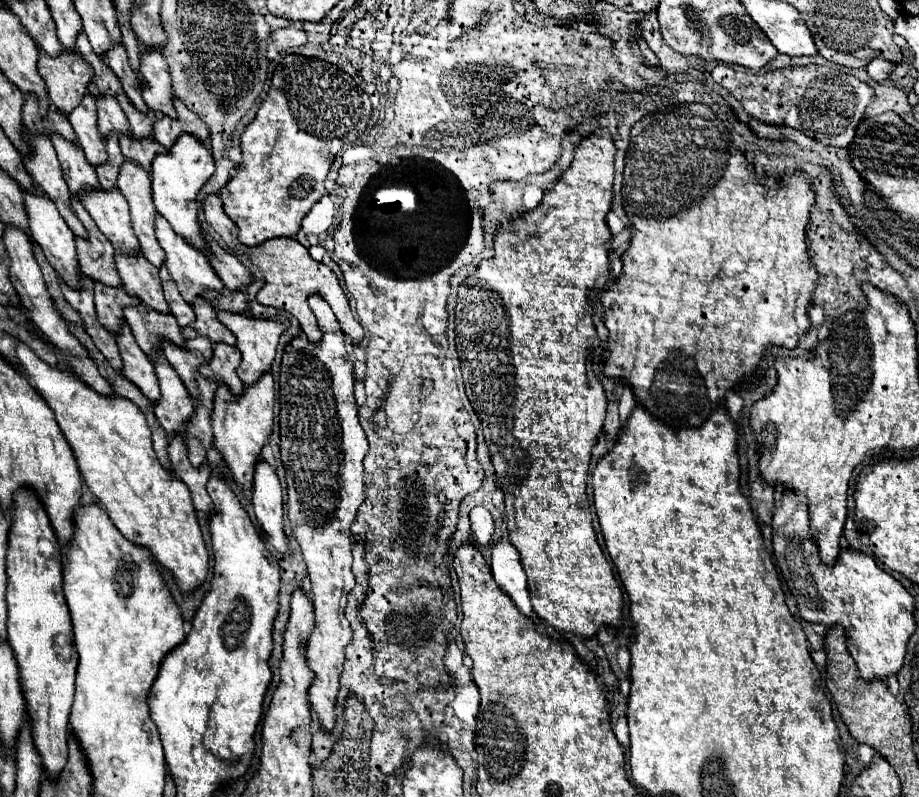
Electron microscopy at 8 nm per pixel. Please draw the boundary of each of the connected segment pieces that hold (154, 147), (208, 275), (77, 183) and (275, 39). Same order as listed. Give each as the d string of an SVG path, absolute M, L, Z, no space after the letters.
M120 136L120 148L126 160L136 160L136 164L140 164L146 172L150 172L152 160L158 152L166 152L166 148L162 148L156 140L152 138L128 138L128 136Z
M158 216L156 218L156 238L162 246L162 250L166 252L166 266L168 266L168 272L172 276L172 280L178 284L178 290L182 294L182 298L188 302L188 304L194 304L194 300L204 292L204 290L216 290L216 292L224 292L224 284L218 280L218 274L214 272L210 260L198 252L196 248L192 248L184 238L180 238L172 226L162 218Z
M52 134L50 138L56 148L58 160L62 164L64 180L70 186L70 192L80 200L80 188L100 188L96 180L96 172L84 158L84 152L58 134Z
M282 28L282 30L274 30L268 36L268 58L274 60L280 52L292 48L292 46L302 46L306 44L306 34L300 28Z

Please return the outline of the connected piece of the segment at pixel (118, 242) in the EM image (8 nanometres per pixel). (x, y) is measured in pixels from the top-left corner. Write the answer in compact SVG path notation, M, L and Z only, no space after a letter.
M118 188L106 192L106 190L92 190L92 192L82 192L82 204L90 212L92 220L100 228L100 232L112 242L116 252L140 252L140 244L136 240L136 234L132 232L130 224L130 212L128 212L128 202L120 194Z

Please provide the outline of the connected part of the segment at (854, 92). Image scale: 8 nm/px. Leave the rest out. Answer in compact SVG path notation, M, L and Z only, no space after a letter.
M718 64L712 70L712 78L730 90L730 94L742 102L748 114L770 124L792 126L830 146L848 146L852 142L862 114L872 100L872 88L868 84L860 82L856 76L844 74L842 70L818 64L786 66L766 74L734 72L732 66Z

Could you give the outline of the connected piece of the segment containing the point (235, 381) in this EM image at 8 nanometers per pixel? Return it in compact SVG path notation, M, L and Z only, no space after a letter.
M216 344L214 358L206 366L200 368L200 374L208 376L208 380L212 380L212 382L226 384L234 396L242 396L244 384L236 374L238 364L240 364L240 350L236 346Z

